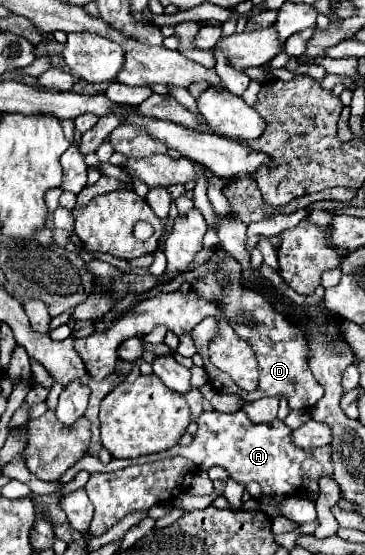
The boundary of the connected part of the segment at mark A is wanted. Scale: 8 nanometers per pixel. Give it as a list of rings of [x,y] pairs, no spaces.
[[[209,410],[209,412],[201,412],[195,422],[197,422],[197,432],[195,432],[195,438],[189,446],[173,446],[165,452],[139,456],[135,460],[115,460],[113,458],[109,464],[103,464],[99,458],[85,454],[57,482],[61,482],[61,484],[71,482],[77,476],[77,472],[81,472],[81,470],[113,472],[113,470],[119,470],[119,468],[133,466],[133,464],[147,464],[147,462],[155,462],[155,460],[163,460],[163,458],[171,458],[171,456],[185,456],[185,458],[193,460],[203,470],[207,470],[211,466],[221,466],[223,470],[229,472],[229,476],[235,482],[239,482],[243,486],[247,486],[249,482],[257,482],[263,488],[263,494],[269,496],[269,498],[275,498],[277,494],[297,494],[297,492],[301,492],[301,482],[305,478],[319,480],[323,474],[331,476],[329,446],[315,448],[313,452],[305,452],[305,450],[293,446],[291,428],[285,426],[281,420],[273,420],[273,422],[267,422],[267,424],[253,424],[243,410],[239,410],[235,414],[221,414],[221,412]]]

